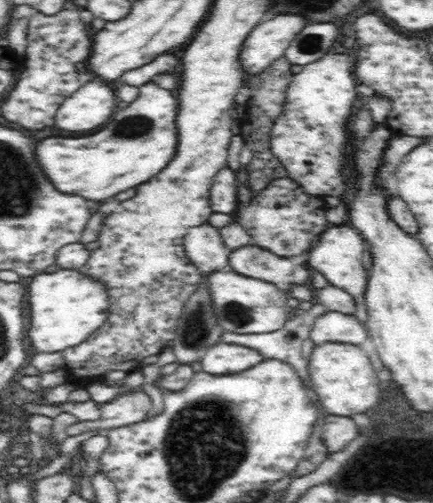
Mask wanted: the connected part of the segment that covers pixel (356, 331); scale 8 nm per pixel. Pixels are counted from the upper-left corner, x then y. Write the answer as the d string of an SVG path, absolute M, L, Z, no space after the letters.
M326 311L314 321L311 335L315 344L342 342L360 345L369 338L367 326L354 315Z

